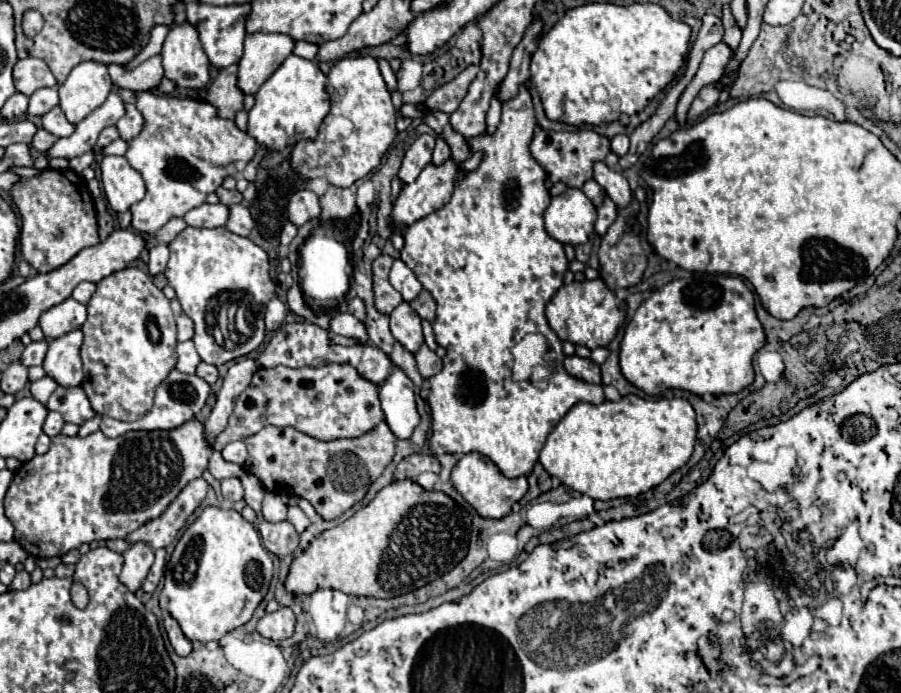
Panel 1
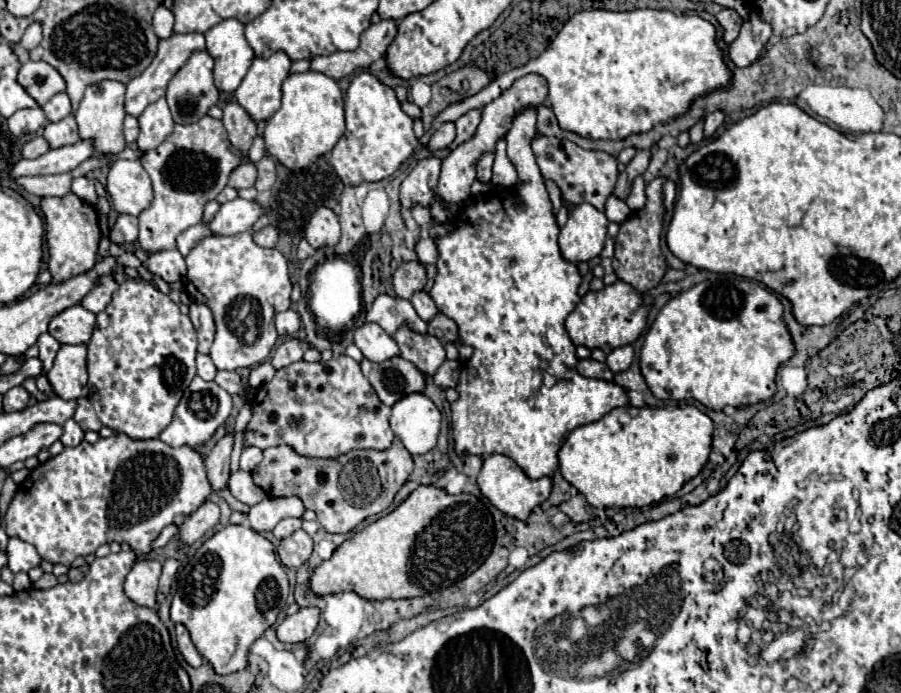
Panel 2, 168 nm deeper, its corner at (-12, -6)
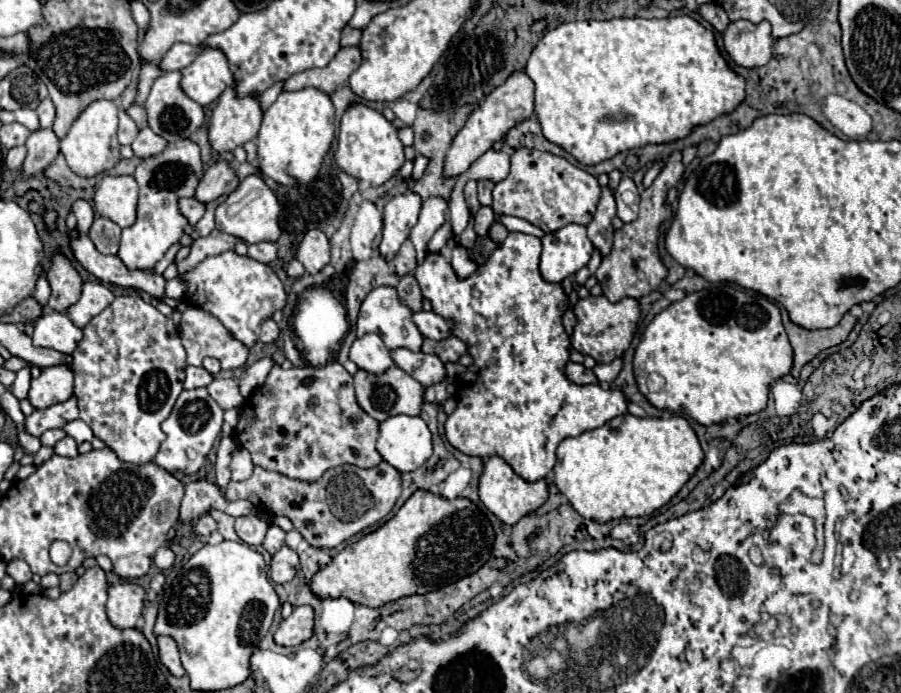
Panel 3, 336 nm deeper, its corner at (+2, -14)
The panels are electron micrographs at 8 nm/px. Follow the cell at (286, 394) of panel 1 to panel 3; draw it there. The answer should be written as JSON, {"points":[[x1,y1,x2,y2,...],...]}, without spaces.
{"points":[[329,362,321,368,301,366,291,370,273,366,265,384,243,402,241,418,235,428,235,438,239,446,251,452,255,466,303,482,315,482,323,476,325,470,343,464,353,464,359,468,377,466,381,462,381,456,375,450,377,434,379,422,359,408,353,390,353,376,345,368,341,368,339,362]]}

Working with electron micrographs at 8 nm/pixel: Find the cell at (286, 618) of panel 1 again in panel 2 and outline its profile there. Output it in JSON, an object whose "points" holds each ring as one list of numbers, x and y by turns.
{"points":[[299,608,293,616,287,616,277,626,277,638,285,644,297,644,311,638,319,622,319,610,317,608]]}

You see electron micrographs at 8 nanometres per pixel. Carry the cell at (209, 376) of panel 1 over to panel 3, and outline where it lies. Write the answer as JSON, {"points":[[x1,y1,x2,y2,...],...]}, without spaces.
{"points":[[215,378,209,386,207,386,211,398,223,408,237,408,243,404,243,396,239,394,239,386,235,378]]}

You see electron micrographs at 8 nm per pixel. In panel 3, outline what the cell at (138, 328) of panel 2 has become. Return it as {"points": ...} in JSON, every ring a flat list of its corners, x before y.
{"points":[[119,296,83,328,83,340,71,356,81,420,99,440,115,450,119,460,139,466,149,464,155,458,159,444,165,440,161,422,171,414,185,380,185,348,175,334,173,320,163,316,153,304,143,302,141,296]]}

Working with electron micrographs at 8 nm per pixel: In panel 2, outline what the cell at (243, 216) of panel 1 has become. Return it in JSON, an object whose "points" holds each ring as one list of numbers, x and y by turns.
{"points":[[265,226,263,230,253,232,251,236,253,236,253,242,263,246,263,248,273,248,277,244,277,232,273,226]]}

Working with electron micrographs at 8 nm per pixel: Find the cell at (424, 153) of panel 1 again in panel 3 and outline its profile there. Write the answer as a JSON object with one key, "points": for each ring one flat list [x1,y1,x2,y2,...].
{"points":[[413,192,393,196,383,210,383,240,379,244,379,254,391,262,399,246,409,238,411,228,417,224,421,210,421,198]]}

